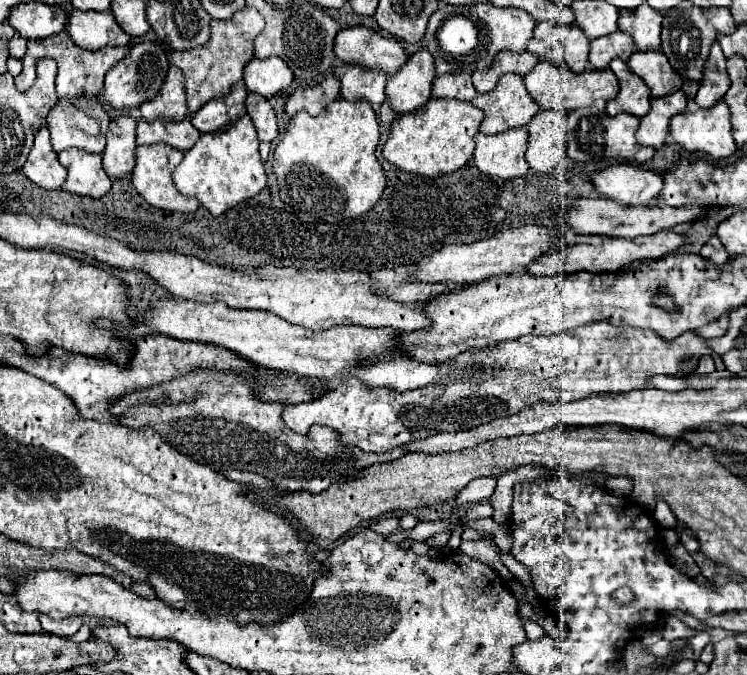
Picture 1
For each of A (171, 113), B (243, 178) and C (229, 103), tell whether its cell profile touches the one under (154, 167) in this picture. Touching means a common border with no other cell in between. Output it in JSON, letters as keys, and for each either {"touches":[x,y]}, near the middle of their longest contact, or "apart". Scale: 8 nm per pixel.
{"A":"apart","B":{"touches":[175,184]},"C":"apart"}

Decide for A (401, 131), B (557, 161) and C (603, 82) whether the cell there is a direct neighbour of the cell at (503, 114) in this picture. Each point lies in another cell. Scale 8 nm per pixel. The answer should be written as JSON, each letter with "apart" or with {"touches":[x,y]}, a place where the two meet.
{"A":{"touches":[483,113]},"B":{"touches":[532,117]},"C":{"touches":[530,94]}}

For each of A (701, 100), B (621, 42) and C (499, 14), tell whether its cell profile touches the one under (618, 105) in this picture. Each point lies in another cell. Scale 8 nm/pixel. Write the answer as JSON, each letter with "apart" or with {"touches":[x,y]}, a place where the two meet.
{"A":"apart","B":{"touches":[619,59]},"C":"apart"}

